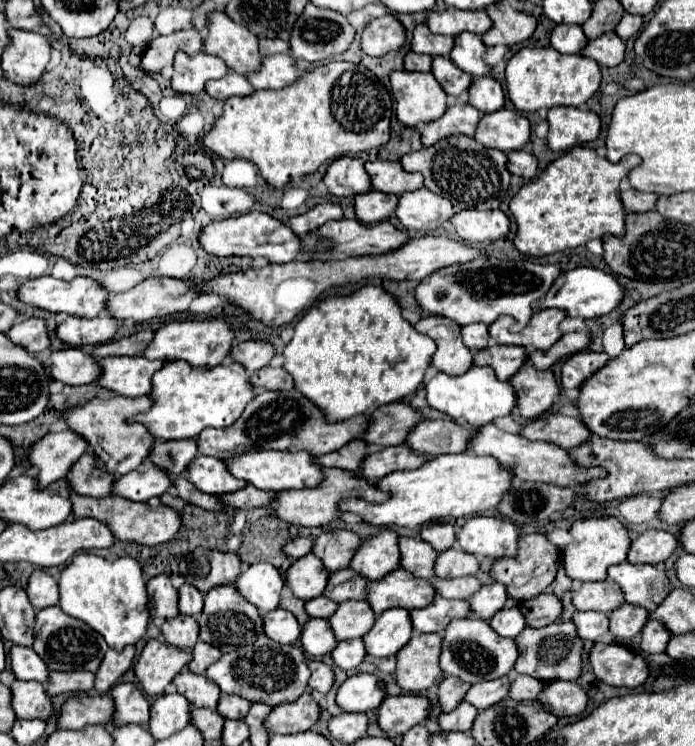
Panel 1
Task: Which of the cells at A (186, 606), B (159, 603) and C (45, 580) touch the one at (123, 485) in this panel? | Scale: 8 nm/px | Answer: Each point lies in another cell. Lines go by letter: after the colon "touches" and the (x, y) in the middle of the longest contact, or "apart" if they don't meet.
A: apart
B: apart
C: apart

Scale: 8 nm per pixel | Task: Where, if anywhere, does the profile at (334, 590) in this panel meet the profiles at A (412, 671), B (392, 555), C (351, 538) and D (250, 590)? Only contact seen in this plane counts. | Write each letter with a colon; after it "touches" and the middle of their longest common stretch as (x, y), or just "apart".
A: apart
B: touches (359, 573)
C: touches (339, 570)
D: apart

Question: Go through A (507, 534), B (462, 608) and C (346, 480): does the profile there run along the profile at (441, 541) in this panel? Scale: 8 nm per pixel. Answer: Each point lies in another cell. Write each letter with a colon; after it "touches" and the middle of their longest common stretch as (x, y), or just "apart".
A: touches (456, 537)
B: apart
C: apart

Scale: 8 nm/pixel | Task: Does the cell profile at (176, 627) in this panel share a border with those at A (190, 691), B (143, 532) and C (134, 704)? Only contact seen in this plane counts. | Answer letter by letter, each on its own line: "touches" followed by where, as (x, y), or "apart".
A: apart
B: apart
C: apart

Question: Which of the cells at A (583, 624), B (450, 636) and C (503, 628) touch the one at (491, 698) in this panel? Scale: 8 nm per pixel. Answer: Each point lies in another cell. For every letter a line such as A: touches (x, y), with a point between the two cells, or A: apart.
A: apart
B: touches (491, 679)
C: apart

